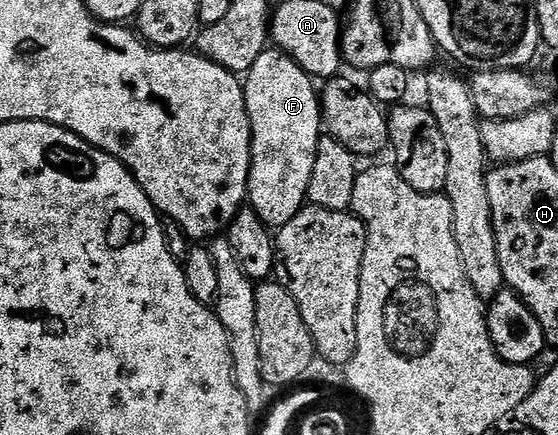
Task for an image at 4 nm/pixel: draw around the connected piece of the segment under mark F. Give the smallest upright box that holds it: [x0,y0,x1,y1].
[244,47,324,231]

